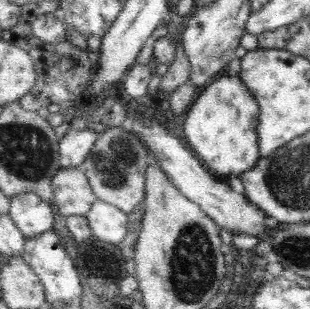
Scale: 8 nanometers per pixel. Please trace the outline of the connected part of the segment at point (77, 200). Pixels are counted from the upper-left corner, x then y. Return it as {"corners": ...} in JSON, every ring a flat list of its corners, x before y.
{"corners":[[61,167,52,179,55,204,67,218,69,216,87,216,97,202,89,176,79,167]]}

